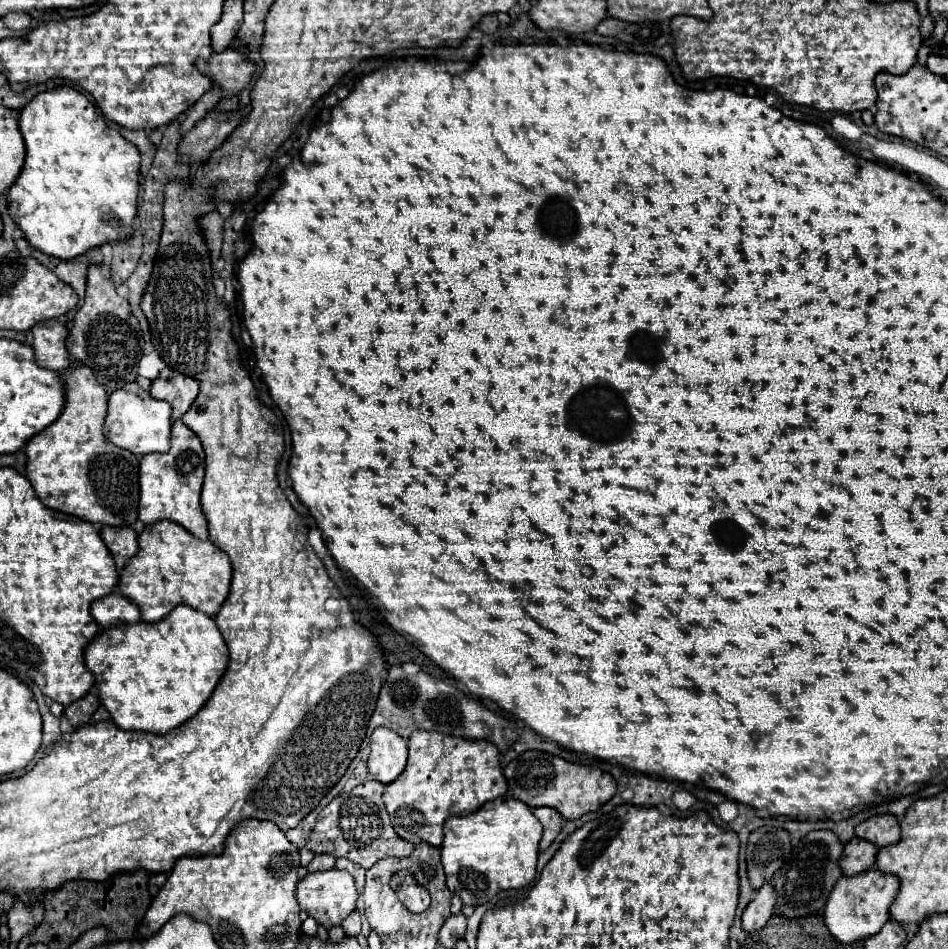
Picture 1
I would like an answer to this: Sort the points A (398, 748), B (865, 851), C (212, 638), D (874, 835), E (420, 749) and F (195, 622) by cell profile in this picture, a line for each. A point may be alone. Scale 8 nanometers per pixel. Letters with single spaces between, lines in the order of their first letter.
A
B
C F
D
E

